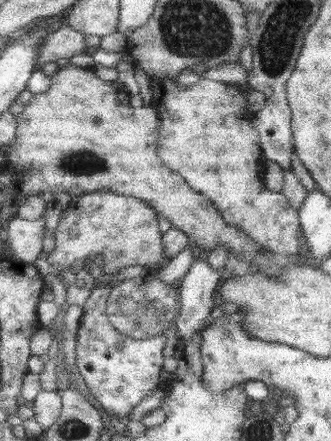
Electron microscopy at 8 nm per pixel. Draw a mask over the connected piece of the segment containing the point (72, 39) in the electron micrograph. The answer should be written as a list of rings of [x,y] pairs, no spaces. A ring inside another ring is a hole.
[[[64,24],[57,32],[50,32],[41,46],[39,46],[39,58],[35,62],[35,68],[42,68],[46,62],[56,62],[59,58],[71,58],[83,50],[90,49],[85,43],[85,35]]]

